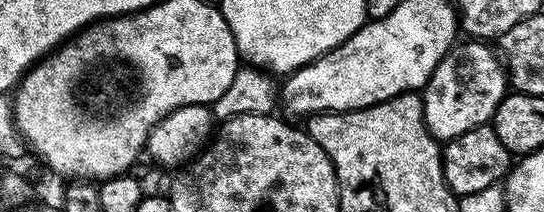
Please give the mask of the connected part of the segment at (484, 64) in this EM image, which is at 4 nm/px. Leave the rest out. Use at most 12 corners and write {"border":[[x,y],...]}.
{"border":[[463,42],[423,91],[438,140],[492,123],[507,93],[494,47]]}

